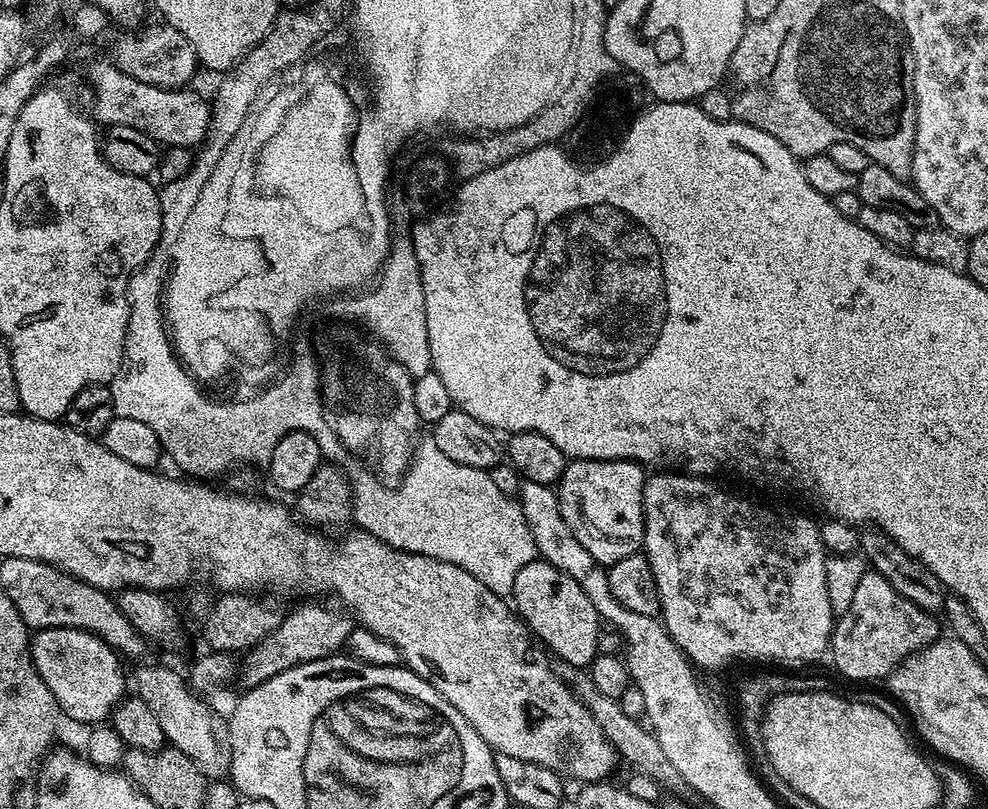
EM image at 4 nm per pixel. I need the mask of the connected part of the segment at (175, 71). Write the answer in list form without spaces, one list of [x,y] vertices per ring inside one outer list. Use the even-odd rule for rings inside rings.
[[[157,22],[147,28],[141,27],[131,34],[124,34],[124,37],[112,48],[111,59],[117,68],[121,68],[126,74],[138,78],[138,82],[146,82],[150,86],[159,88],[183,89],[192,80],[192,75],[198,69],[196,51],[174,26]]]

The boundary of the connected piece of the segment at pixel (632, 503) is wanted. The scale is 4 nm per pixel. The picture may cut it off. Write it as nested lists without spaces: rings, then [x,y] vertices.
[[[572,460],[556,488],[562,518],[600,564],[610,566],[641,551],[646,468],[634,460]]]

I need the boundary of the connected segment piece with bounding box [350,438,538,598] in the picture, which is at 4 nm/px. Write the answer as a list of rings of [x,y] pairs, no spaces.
[[[432,439],[422,440],[415,445],[408,471],[403,473],[404,484],[397,488],[383,484],[388,482],[375,471],[351,477],[355,527],[401,552],[450,562],[474,574],[494,594],[511,597],[518,570],[538,556],[534,534],[526,526],[519,503],[498,490],[489,469],[462,466],[454,458],[446,458]]]

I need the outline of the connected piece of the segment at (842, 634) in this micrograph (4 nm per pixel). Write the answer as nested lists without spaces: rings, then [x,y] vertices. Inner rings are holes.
[[[865,570],[846,614],[835,621],[830,660],[832,656],[833,666],[848,680],[883,681],[907,656],[941,635],[936,619],[933,613],[923,612],[914,602],[902,598],[882,574]]]

